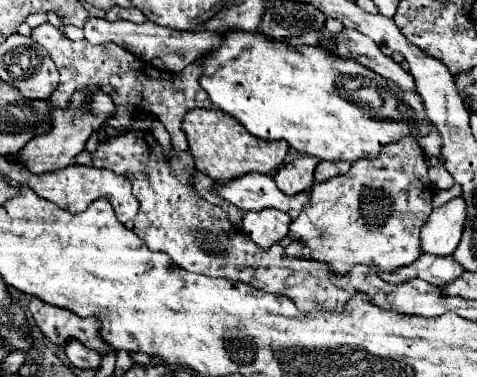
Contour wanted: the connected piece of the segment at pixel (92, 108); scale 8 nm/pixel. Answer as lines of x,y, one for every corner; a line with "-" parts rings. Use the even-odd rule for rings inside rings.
79,88
71,96
71,108
53,108
51,106
51,130
27,142
27,146
17,154
19,164
35,174
61,170
75,162
75,156
85,150
89,136
101,130
107,124
107,118
115,114
115,104
111,96
99,92
99,88

